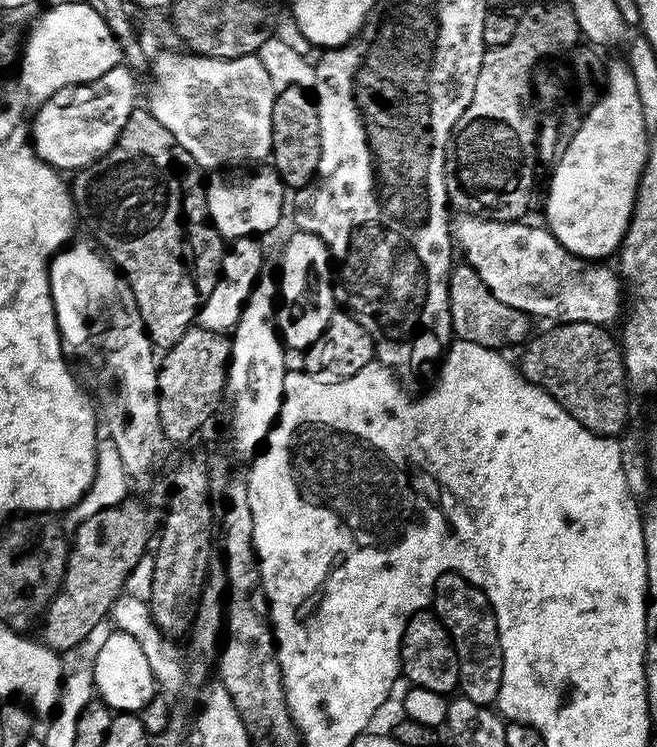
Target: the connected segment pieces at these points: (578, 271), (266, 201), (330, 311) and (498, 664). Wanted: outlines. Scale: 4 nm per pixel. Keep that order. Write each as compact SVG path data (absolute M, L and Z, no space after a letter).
M464 216L454 224L454 244L464 251L463 259L486 282L490 294L498 298L498 302L506 302L506 306L514 306L514 310L527 312L533 318L548 320L544 322L590 322L612 326L620 316L620 288L622 281L617 269L603 268L600 262L581 260L568 252L557 242L554 234L547 227L535 228L532 224L511 224L508 220L483 220L480 216Z
M264 166L261 172L248 170L245 176L216 174L207 181L208 216L225 241L240 240L244 236L259 237L259 232L268 232L280 220L284 212L286 185L271 167Z
M293 231L284 248L284 273L278 279L279 308L276 313L276 326L287 347L303 350L308 348L323 332L330 322L330 318L338 311L336 303L336 289L334 287L334 265L328 254L328 246L309 232Z
M447 572L438 578L432 591L431 607L446 626L458 654L459 695L470 698L470 702L495 705L502 686L502 646L492 602L486 598L483 587L471 584L458 572Z

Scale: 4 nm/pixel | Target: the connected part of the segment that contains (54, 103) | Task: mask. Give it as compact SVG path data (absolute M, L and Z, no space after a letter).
M117 66L89 84L75 84L54 94L36 109L30 124L38 155L57 170L83 170L95 164L116 145L130 114L138 107L136 81L132 69Z

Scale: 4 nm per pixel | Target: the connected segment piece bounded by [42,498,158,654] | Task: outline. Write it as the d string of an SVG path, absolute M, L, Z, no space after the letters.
M133 498L124 499L108 509L100 509L75 525L70 536L68 565L60 583L60 592L42 617L43 643L55 652L67 654L71 648L78 647L103 620L109 619L113 606L125 591L131 571L149 551L157 528L157 521L152 521L151 510L142 501Z

